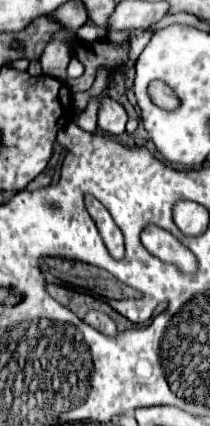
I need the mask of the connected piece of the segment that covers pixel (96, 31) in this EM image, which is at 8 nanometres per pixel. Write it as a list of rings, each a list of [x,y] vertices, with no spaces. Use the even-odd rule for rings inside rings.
[[[84,24],[78,32],[76,32],[82,40],[88,40],[88,42],[94,42],[94,40],[100,40],[104,38],[108,32],[102,28],[102,26],[94,26],[94,24]]]

